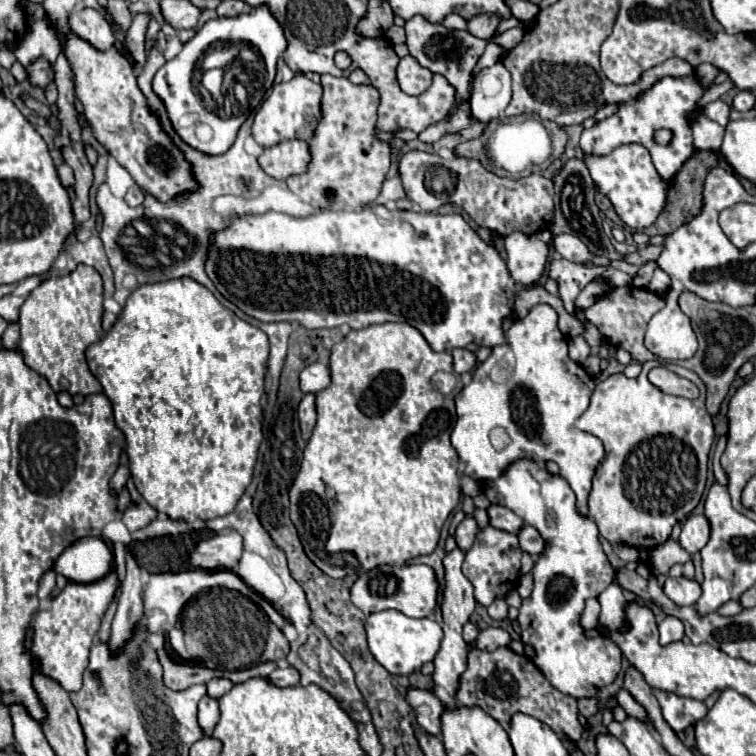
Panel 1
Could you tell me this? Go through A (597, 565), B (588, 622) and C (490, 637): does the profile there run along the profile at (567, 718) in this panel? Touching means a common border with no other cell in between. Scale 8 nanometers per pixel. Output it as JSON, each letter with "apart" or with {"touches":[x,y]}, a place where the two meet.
{"A":{"touches":[551,683]},"B":"apart","C":{"touches":[488,650]}}

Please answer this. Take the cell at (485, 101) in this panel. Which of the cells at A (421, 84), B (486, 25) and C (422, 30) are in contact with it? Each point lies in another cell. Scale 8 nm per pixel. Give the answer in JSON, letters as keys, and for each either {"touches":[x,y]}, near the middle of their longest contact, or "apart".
{"A":"apart","B":"apart","C":{"touches":[471,88]}}

